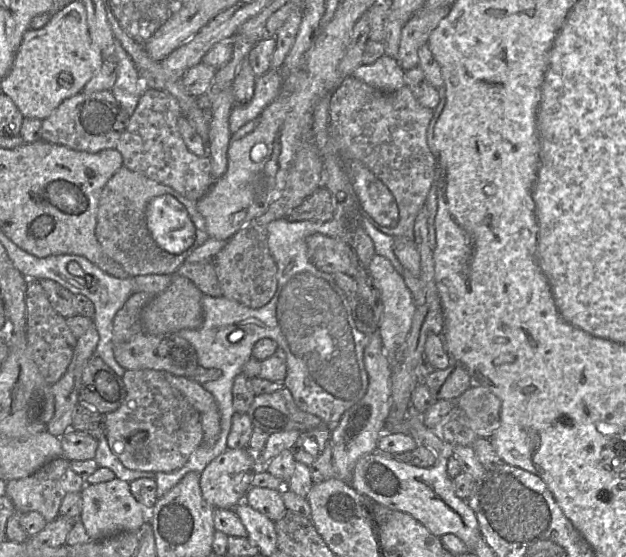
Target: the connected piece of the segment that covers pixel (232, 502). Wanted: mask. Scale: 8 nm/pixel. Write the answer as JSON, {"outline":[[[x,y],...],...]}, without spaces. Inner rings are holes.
{"outline":[[[250,448],[227,449],[210,462],[200,473],[200,488],[205,501],[214,509],[234,509],[244,503],[248,490],[252,487],[256,463],[256,454]]]}

